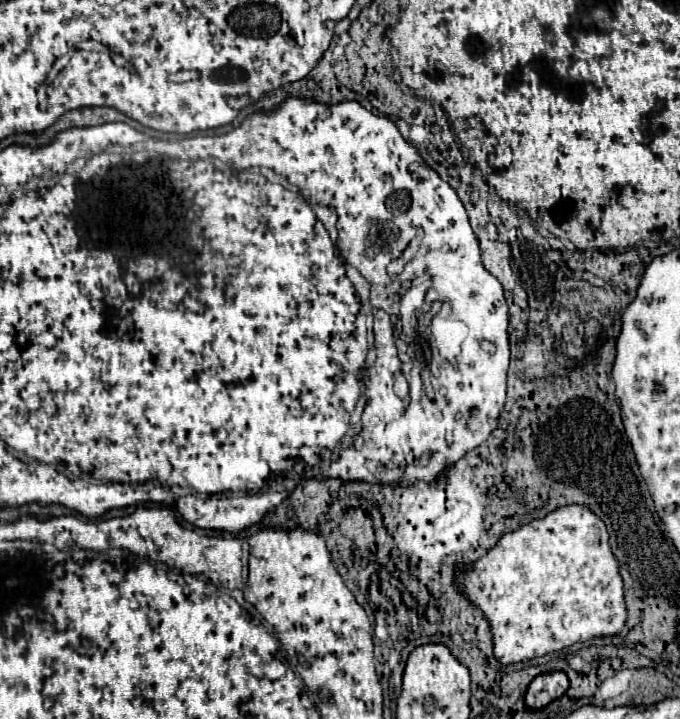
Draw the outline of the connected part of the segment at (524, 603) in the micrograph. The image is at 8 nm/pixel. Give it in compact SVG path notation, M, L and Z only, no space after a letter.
M583 505L559 507L545 519L527 523L517 531L503 535L485 557L457 579L457 583L491 623L495 657L501 663L547 655L599 635L617 635L627 619L623 581L609 547L605 523Z

